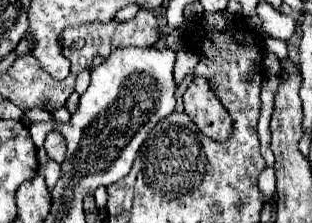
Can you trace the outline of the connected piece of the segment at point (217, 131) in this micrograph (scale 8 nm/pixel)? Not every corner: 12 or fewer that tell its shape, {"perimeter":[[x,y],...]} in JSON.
{"perimeter":[[196,77],[184,109],[216,141],[232,133],[232,119],[208,81]]}

